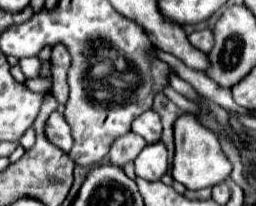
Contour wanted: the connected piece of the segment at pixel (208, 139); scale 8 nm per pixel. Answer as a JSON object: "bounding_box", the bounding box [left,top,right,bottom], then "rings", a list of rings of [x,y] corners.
{"bounding_box":[172,113,232,189],"rings":[[[182,113],[174,121],[174,145],[176,145],[176,153],[174,153],[174,161],[172,161],[172,177],[176,181],[180,181],[186,189],[214,187],[214,185],[222,183],[232,171],[232,165],[230,165],[228,157],[224,155],[224,151],[218,143],[218,137],[212,135],[212,131],[208,127],[204,127],[192,113]]]}

